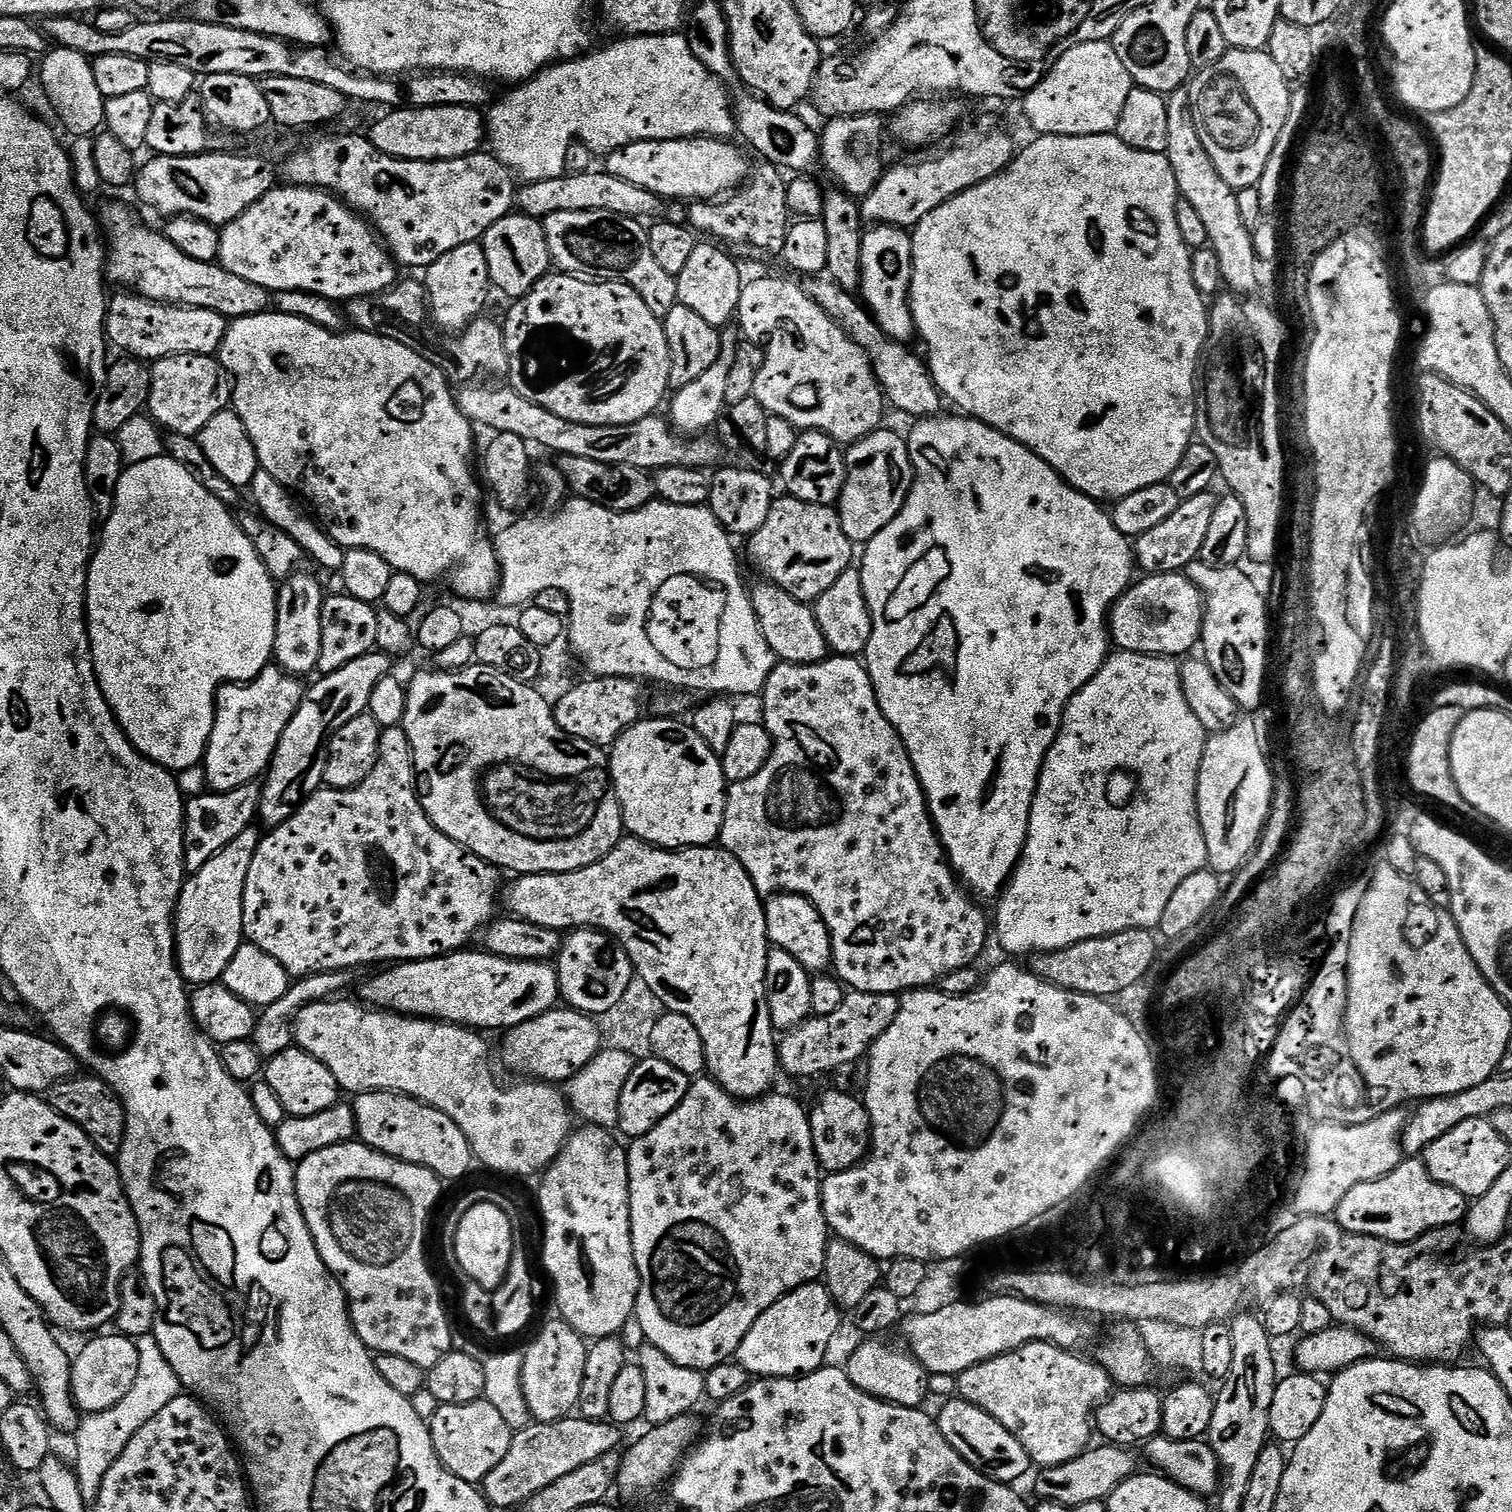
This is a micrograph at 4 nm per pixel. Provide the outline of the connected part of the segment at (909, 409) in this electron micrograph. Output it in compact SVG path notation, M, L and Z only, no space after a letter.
M829 278L809 279L806 291L810 298L814 298L814 302L818 302L818 306L822 306L822 310L826 310L826 314L830 314L832 321L848 335L850 342L862 346L862 350L868 354L872 369L876 371L876 379L880 381L880 388L884 392L884 399L891 407L893 404L898 411L905 412L911 418L941 415L942 397L932 380L927 363L921 357L919 360L908 346L901 346L897 341L891 340L853 293L847 292Z

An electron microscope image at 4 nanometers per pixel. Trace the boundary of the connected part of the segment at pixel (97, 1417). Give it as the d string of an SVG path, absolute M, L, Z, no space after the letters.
M155 1335L138 1336L135 1341L138 1350L138 1378L134 1378L134 1386L130 1386L130 1390L126 1390L126 1398L110 1406L110 1410L87 1413L74 1433L76 1477L78 1486L82 1486L82 1498L86 1498L89 1506L95 1505L110 1466L114 1466L122 1450L126 1450L130 1438L134 1438L134 1434L138 1434L138 1430L142 1430L142 1426L146 1426L154 1414L159 1414L165 1406L174 1402L174 1398L182 1394L178 1374L174 1374L174 1366L166 1362L166 1354L162 1354L162 1346L158 1346Z

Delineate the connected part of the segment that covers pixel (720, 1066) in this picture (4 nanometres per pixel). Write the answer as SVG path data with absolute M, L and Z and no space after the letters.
M621 838L614 846L614 850L610 850L610 854L606 854L606 858L602 858L582 870L524 874L513 880L516 881L513 882L512 889L508 892L508 904L512 907L511 915L513 917L557 930L598 928L602 932L607 932L619 947L624 948L630 958L635 975L642 982L646 982L646 986L650 986L650 990L654 990L654 994L662 1001L665 1009L690 1018L690 1022L694 1022L694 1026L698 1026L698 1034L702 1034L702 1042L706 1050L707 1075L717 1084L721 1084L731 1096L736 1097L737 1100L759 1100L773 1091L772 1083L776 1080L776 1072L778 1073L778 1032L772 1027L768 991L766 990L766 966L768 965L770 941L764 917L765 901L754 886L754 882L750 882L750 874L746 874L742 862L738 862L738 858L734 858L719 846L665 850L656 848L645 840Z

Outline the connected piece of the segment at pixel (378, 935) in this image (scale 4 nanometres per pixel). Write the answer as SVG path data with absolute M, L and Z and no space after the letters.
M403 727L385 728L380 734L380 752L376 756L376 765L374 770L370 770L370 774L366 774L366 778L358 786L353 788L329 788L321 787L319 792L315 792L309 800L304 801L304 805L297 810L286 822L282 822L276 828L271 829L261 839L258 850L254 854L254 862L250 862L250 874L246 874L246 882L244 883L244 905L242 906L242 922L244 923L244 938L247 943L258 946L258 950L266 950L266 954L270 954L270 958L278 958L278 962L282 962L282 966L288 971L289 977L303 978L310 976L314 972L342 972L345 970L357 970L363 964L380 964L376 966L384 966L389 962L411 962L414 960L425 960L426 958L434 958L442 956L446 952L455 952L463 949L472 940L472 935L479 933L481 930L488 927L492 923L496 912L496 895L500 892L500 876L501 869L496 865L488 863L480 856L474 855L468 848L464 848L458 842L454 842L446 834L442 834L442 830L438 830L434 826L434 822L430 822L430 818L425 814L424 808L420 805L420 797L414 779L414 765L412 762L412 747L408 741L408 736L404 733Z

